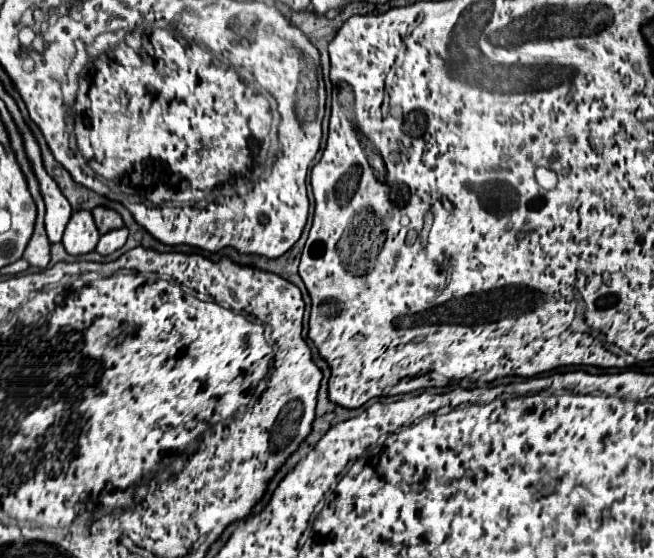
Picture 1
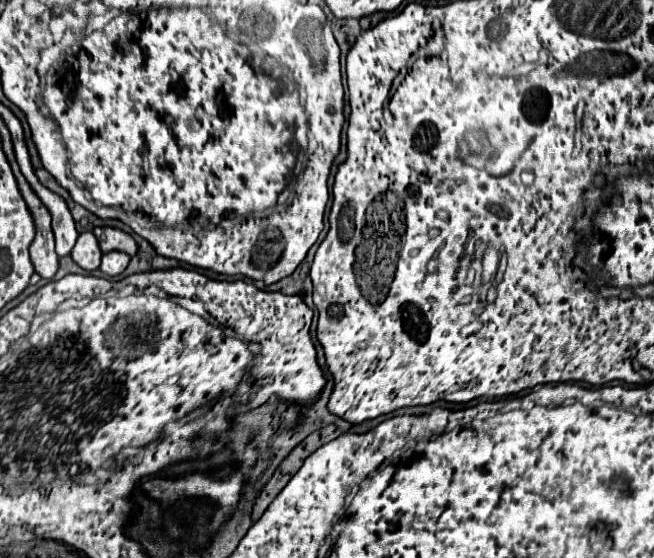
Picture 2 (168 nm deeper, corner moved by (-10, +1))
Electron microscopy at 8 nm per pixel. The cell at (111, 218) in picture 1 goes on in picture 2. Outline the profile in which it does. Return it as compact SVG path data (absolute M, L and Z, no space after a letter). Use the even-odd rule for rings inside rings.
M96 227L92 233L96 235L102 253L124 251L126 255L134 257L136 251L138 251L136 241L134 241L128 233L124 233L124 231L120 231L120 229L112 229L112 227Z

